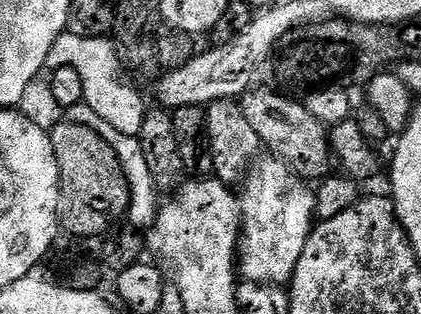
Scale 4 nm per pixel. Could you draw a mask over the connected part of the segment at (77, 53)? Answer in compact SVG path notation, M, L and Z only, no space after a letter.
M67 31L61 33L58 39L54 39L54 47L50 47L47 63L49 70L58 67L74 67L74 71L82 75L83 102L92 107L115 130L122 131L123 135L139 138L146 104L144 105L143 99L140 98L139 91L131 89L124 82L125 74L111 40L102 37L86 39L82 35L74 35Z

